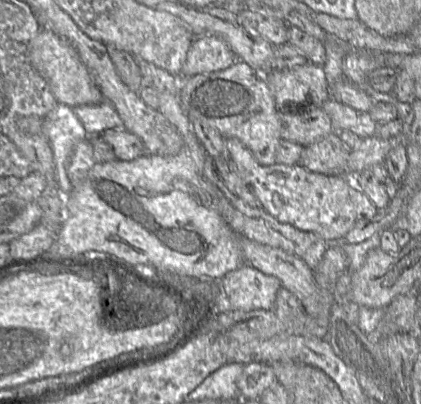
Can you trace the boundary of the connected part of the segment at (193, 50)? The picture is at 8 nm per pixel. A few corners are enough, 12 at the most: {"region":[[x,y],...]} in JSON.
{"region":[[217,35],[192,42],[180,77],[225,70],[237,60]]}

